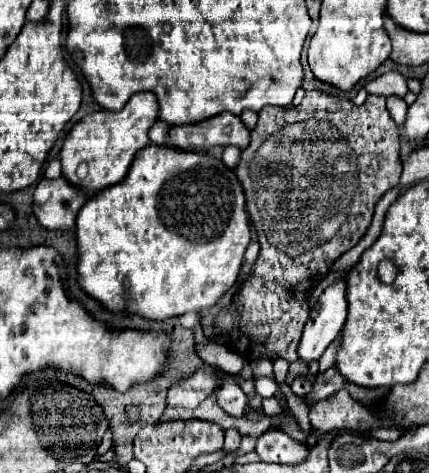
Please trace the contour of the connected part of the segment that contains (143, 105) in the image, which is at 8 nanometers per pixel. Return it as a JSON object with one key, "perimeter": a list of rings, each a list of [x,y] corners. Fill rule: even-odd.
{"perimeter":[[[136,93],[126,103],[122,111],[96,111],[92,115],[84,115],[72,131],[64,139],[64,147],[60,151],[62,177],[68,179],[70,185],[78,185],[86,195],[96,195],[98,191],[120,183],[134,159],[134,155],[148,145],[148,129],[158,121],[158,103],[154,93]],[[80,163],[88,165],[88,175],[80,181],[76,177],[76,169]]]}

